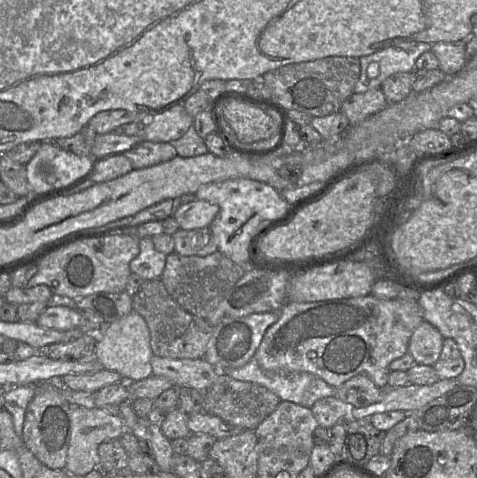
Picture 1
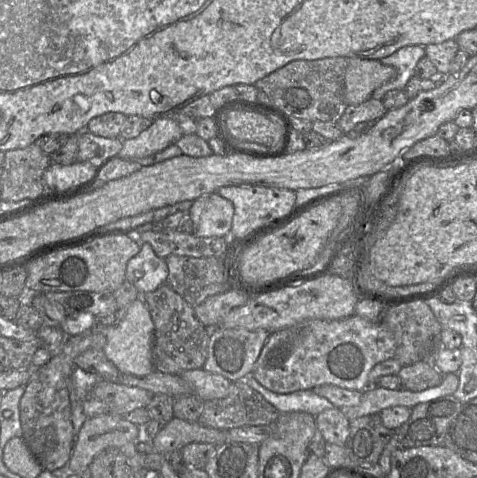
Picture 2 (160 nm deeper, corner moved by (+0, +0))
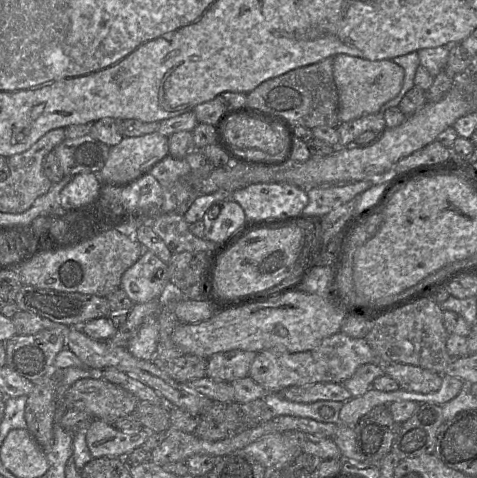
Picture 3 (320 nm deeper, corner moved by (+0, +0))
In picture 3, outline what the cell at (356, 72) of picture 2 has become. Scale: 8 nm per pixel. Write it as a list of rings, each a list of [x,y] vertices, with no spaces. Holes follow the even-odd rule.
[[[347,54],[333,56],[333,76],[338,91],[338,119],[347,122],[374,114],[397,96],[404,81],[404,69],[392,59],[368,60]]]

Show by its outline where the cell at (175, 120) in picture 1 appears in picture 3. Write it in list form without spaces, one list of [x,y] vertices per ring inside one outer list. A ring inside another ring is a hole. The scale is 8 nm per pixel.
[[[158,131],[138,137],[124,137],[120,143],[110,147],[103,168],[98,173],[102,185],[124,185],[140,178],[164,157],[169,155],[169,137]]]

